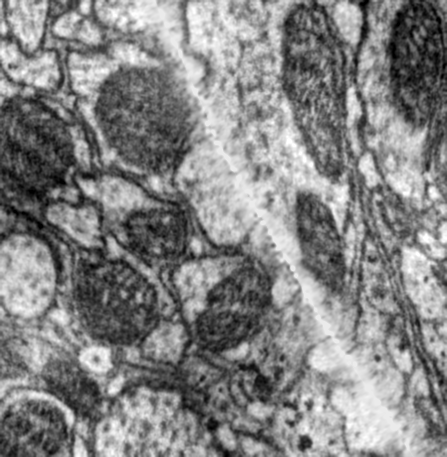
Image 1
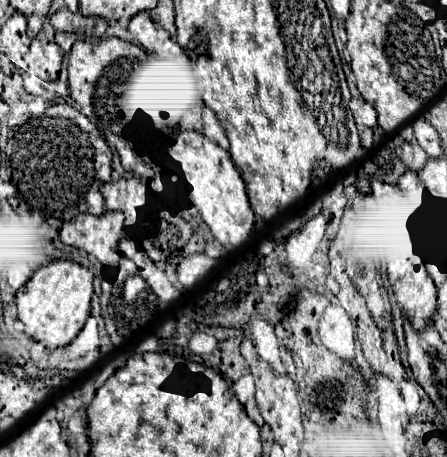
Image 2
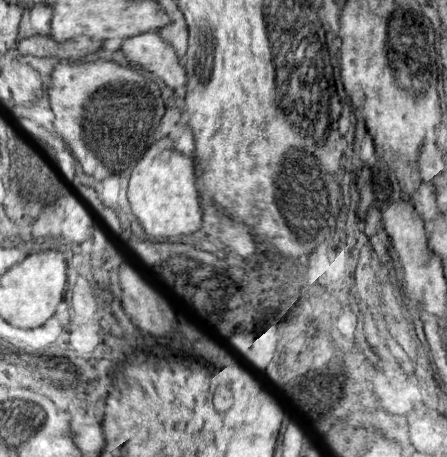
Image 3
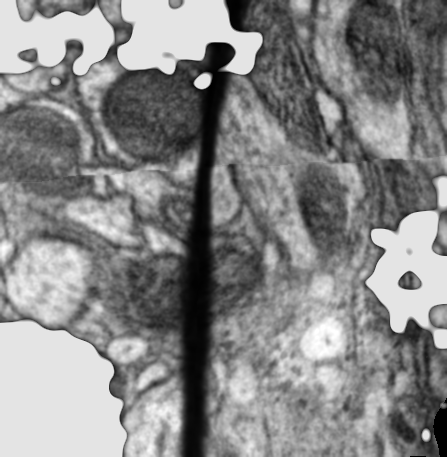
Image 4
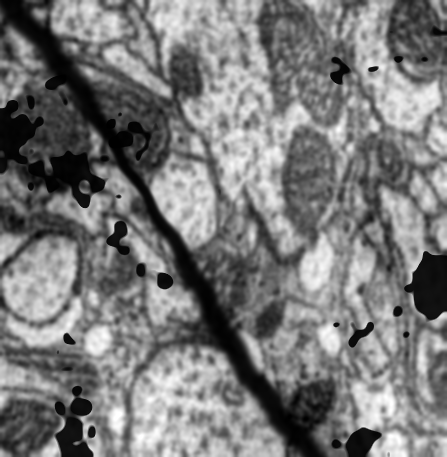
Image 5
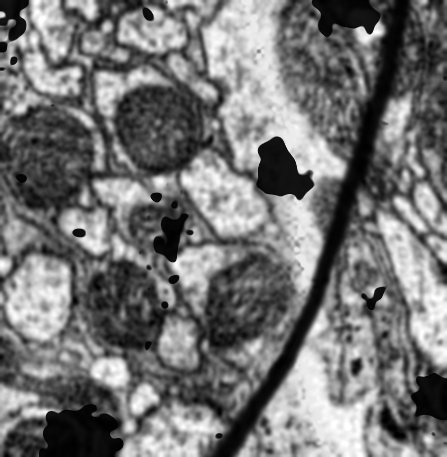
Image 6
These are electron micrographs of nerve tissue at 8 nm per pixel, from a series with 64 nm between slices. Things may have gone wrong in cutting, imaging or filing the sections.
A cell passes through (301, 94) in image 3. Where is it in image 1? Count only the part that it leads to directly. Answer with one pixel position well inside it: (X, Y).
(273, 93)

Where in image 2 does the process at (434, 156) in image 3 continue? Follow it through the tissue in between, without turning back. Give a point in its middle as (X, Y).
(428, 139)

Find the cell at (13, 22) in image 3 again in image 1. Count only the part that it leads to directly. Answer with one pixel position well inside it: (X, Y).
(26, 10)

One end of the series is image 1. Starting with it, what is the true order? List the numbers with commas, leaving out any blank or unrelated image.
1, 6, 4, 2, 5, 3

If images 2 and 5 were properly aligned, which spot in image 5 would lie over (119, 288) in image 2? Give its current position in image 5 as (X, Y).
(106, 259)

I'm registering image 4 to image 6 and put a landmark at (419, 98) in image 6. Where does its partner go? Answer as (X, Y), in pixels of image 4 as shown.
(411, 110)

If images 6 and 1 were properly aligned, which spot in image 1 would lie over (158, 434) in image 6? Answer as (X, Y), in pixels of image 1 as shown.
(125, 413)

